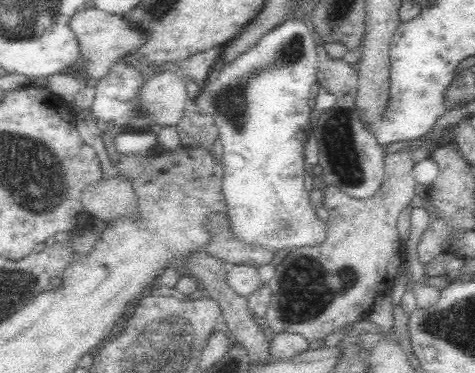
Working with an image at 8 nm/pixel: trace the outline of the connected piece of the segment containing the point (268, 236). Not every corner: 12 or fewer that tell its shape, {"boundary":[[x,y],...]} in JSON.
{"boundary":[[292,16],[194,102],[216,121],[232,235],[324,243],[304,185],[318,74]]}

